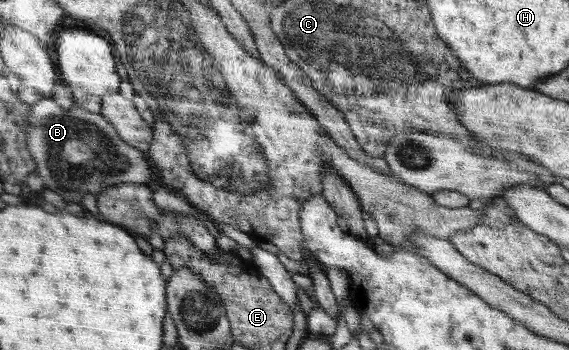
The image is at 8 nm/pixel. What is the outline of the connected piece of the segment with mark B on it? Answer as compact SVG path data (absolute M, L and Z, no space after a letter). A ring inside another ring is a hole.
M43 98L37 103L29 104L32 110L26 118L26 140L28 151L36 160L37 173L42 178L45 188L54 190L65 198L69 204L81 204L83 196L93 194L97 196L102 190L118 184L139 183L150 185L154 189L161 186L155 182L154 168L149 164L144 153L137 148L129 146L115 130L115 127L99 112L92 113L79 106L73 106L68 110L49 98Z

